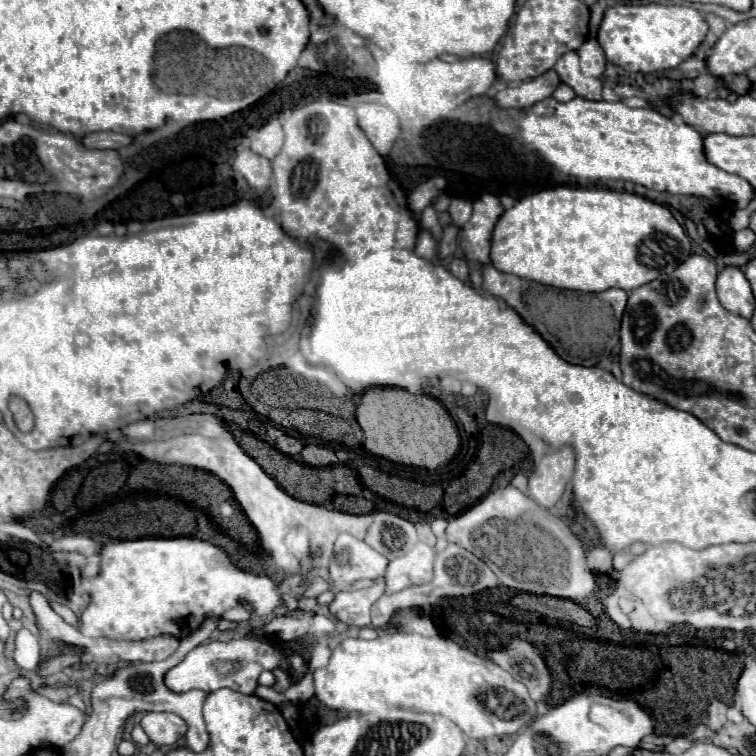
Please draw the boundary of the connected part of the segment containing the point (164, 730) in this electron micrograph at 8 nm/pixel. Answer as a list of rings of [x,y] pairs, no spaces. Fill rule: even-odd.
[[[148,712],[142,716],[140,726],[158,748],[174,746],[186,734],[186,722],[170,712]]]

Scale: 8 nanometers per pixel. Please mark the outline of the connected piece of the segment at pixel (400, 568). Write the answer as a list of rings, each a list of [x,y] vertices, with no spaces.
[[[416,544],[408,554],[392,560],[386,570],[386,592],[400,592],[410,584],[426,584],[432,580],[436,552],[426,544]]]

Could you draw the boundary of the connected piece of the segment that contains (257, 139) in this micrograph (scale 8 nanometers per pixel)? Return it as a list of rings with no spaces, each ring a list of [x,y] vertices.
[[[272,118],[262,128],[256,130],[256,134],[252,136],[252,142],[250,142],[250,150],[262,158],[272,160],[280,152],[282,142],[284,142],[282,126],[280,126],[278,118]]]

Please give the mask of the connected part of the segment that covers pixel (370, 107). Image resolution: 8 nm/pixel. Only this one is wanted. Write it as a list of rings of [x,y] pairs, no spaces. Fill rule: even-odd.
[[[366,102],[366,104],[356,106],[356,116],[358,116],[360,128],[366,132],[374,148],[382,156],[388,156],[400,134],[400,122],[396,114],[382,104]]]

